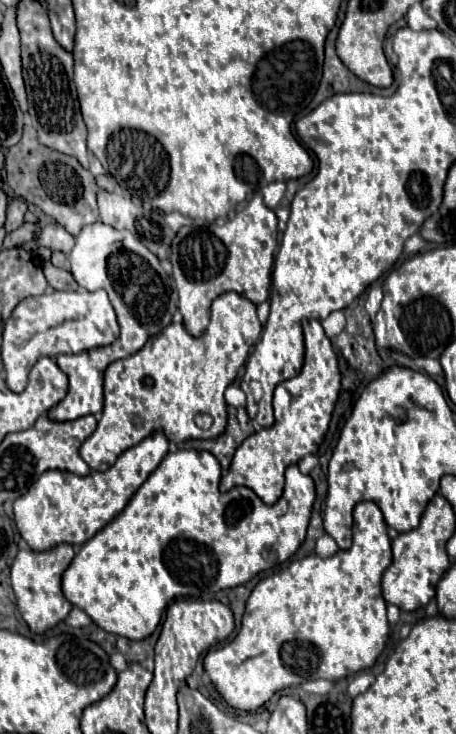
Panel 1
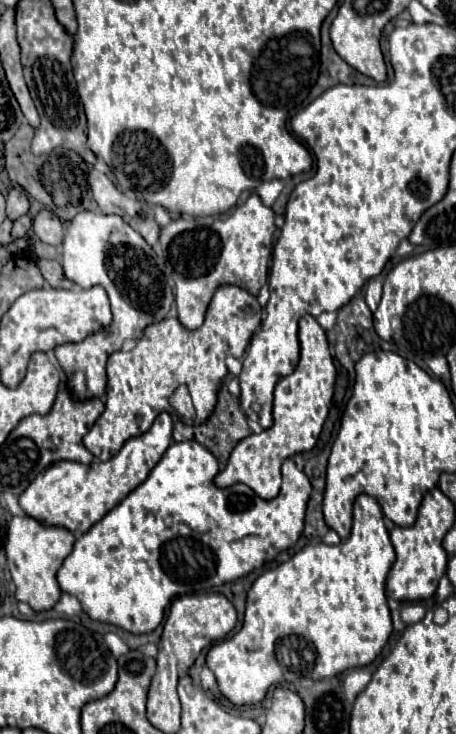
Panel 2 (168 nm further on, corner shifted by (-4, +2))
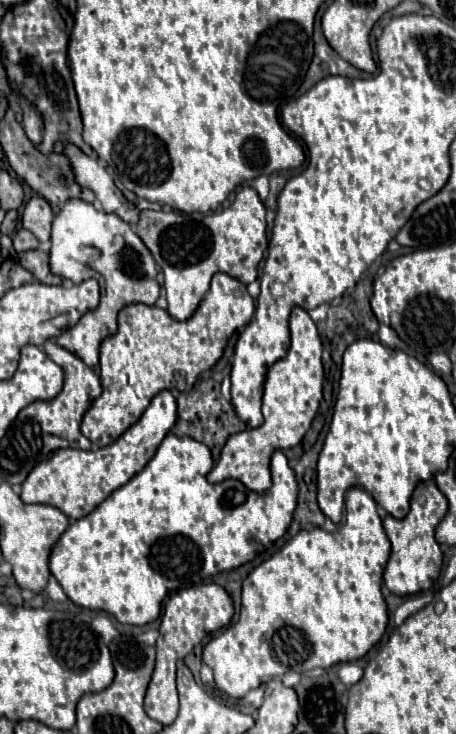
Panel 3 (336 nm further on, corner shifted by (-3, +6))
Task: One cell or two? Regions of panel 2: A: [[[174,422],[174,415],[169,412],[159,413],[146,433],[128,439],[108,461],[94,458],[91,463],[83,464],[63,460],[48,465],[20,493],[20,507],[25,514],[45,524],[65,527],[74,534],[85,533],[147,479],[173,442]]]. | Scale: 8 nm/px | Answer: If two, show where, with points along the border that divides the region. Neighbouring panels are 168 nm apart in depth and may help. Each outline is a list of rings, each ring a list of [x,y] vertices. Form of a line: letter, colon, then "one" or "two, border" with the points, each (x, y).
A: one

